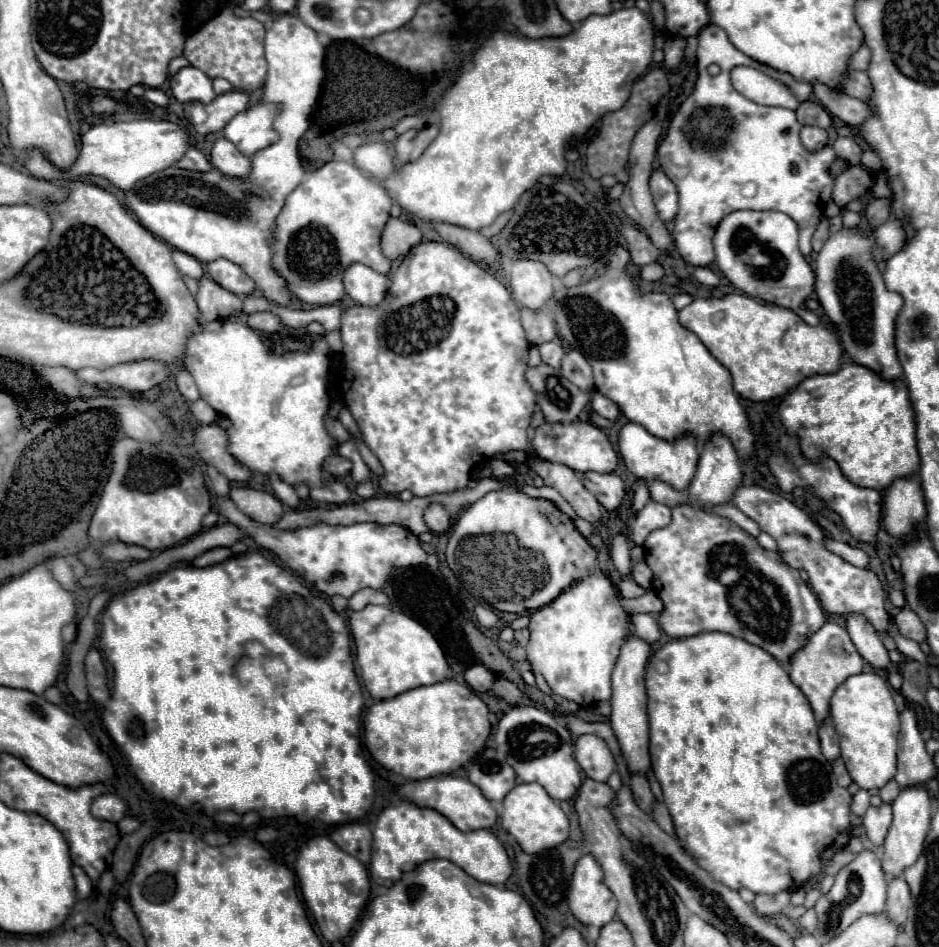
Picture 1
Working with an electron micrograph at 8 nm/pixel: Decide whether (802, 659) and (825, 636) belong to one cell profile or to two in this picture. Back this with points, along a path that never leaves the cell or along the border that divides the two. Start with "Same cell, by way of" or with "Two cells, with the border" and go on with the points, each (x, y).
Same cell, by way of (810, 665)

